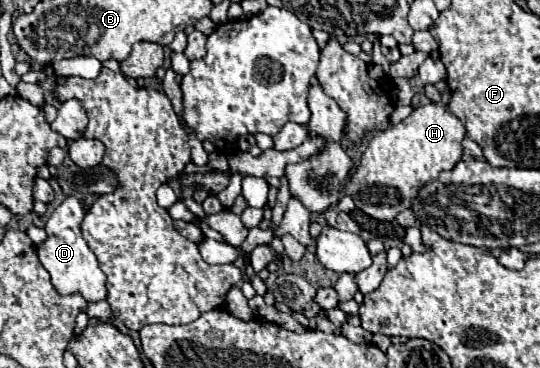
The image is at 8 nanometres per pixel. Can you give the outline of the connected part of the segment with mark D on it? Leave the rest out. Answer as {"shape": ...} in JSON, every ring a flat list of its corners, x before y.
{"shape":[[68,196,52,212,52,216,48,218,48,222,44,226,48,238,38,246,38,258,40,258,42,266,48,270,52,284,60,294,80,292,88,302,96,302,96,300,106,298,106,278,98,266,96,256,92,254,92,250,88,248,88,244,82,238,82,230,80,230,82,218,84,218,82,204,74,196]]}

